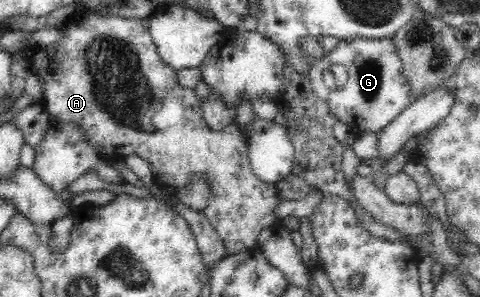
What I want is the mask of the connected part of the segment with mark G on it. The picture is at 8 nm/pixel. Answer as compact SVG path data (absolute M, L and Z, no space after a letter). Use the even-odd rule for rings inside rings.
M356 39L352 42L341 41L336 49L325 54L321 60L312 60L308 77L313 91L329 107L331 115L344 122L348 130L356 136L362 132L377 133L382 130L416 99L410 93L410 85L406 83L400 66L402 63L393 40ZM333 64L342 64L348 74L341 89L331 90L322 80L322 72Z

